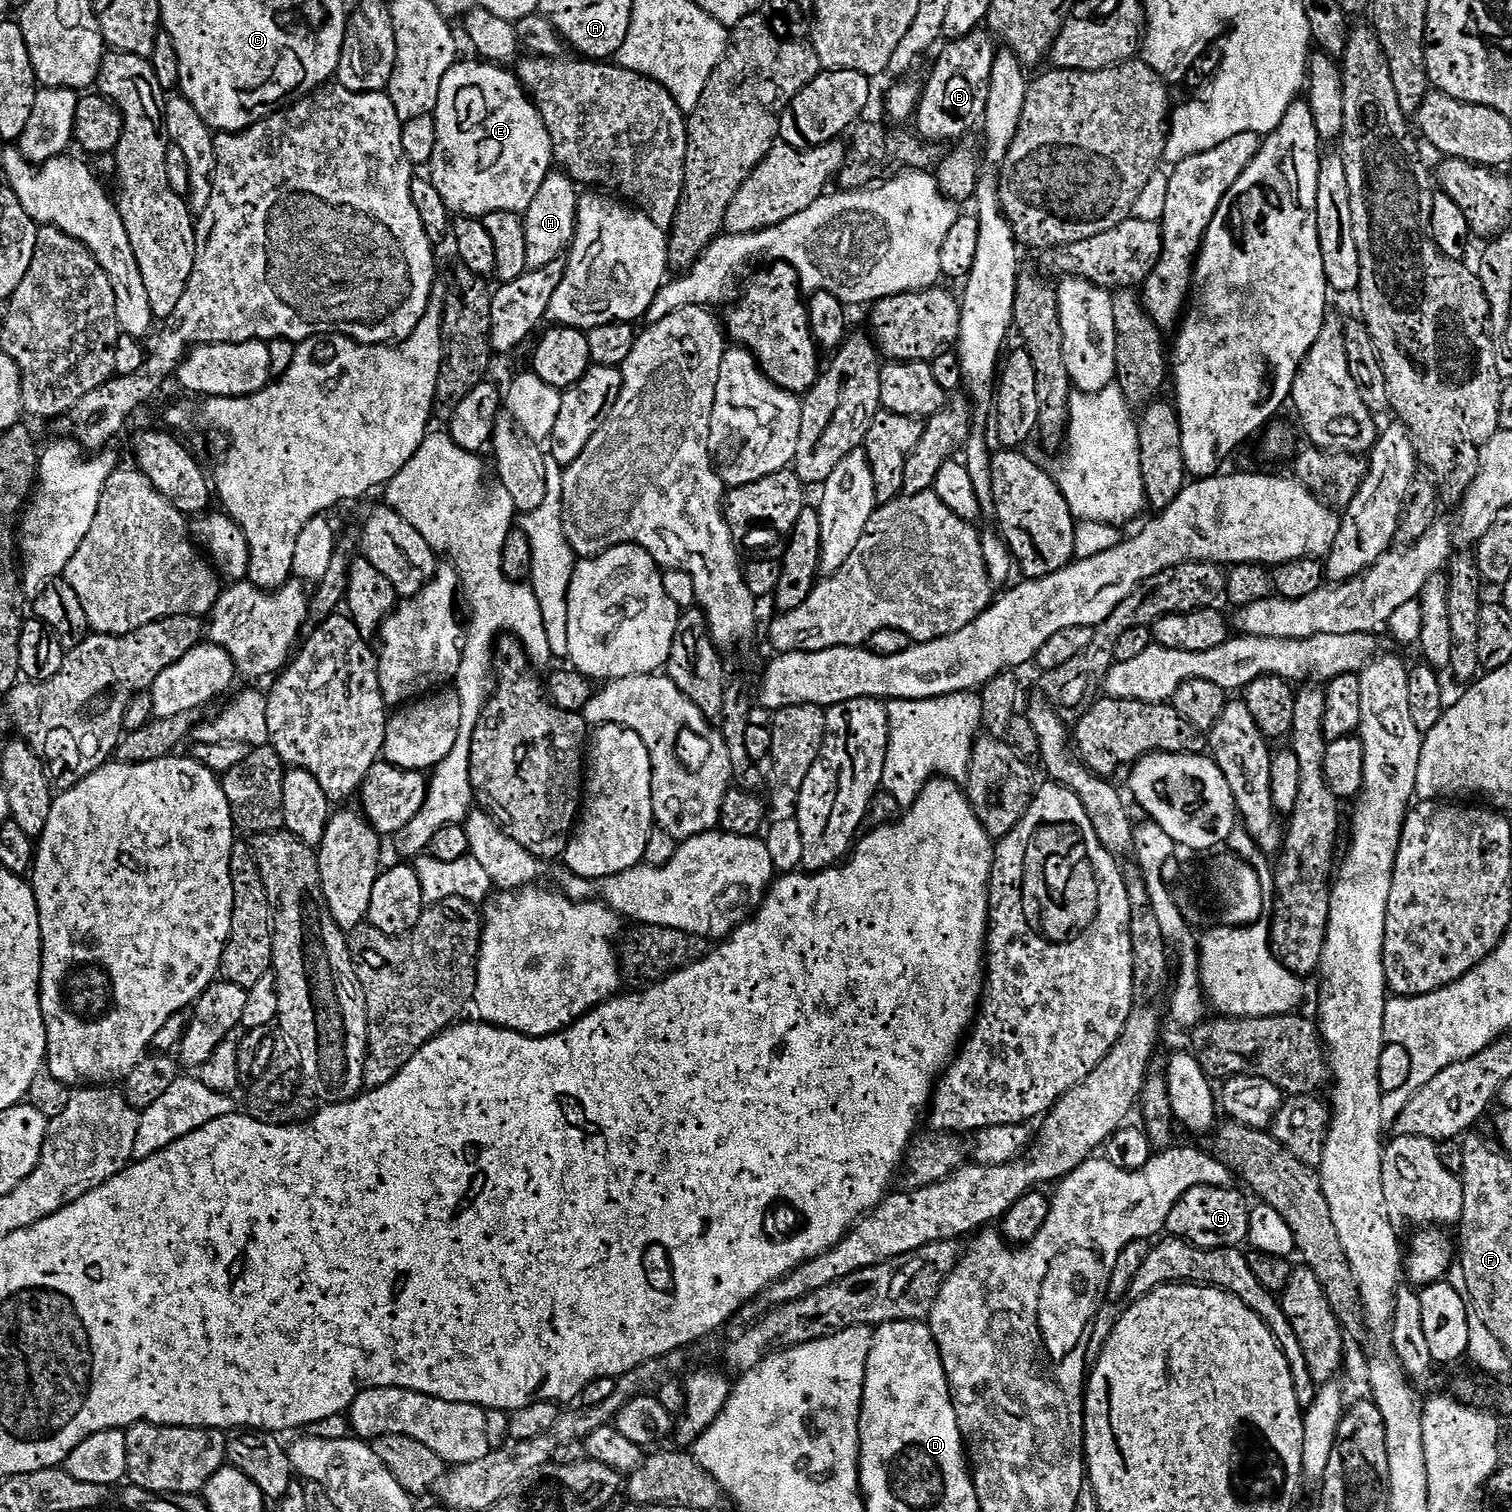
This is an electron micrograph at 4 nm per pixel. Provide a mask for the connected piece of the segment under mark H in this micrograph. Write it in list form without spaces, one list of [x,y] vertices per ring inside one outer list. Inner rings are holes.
[[[563,170],[549,172],[542,186],[538,186],[534,202],[530,202],[530,206],[522,213],[526,230],[526,262],[529,269],[550,266],[550,262],[561,259],[571,249],[572,239],[576,236],[576,211],[579,201],[576,181]]]

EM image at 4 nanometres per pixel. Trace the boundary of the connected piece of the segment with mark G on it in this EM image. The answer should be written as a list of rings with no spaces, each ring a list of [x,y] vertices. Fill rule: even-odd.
[[[1198,1186],[1186,1190],[1170,1210],[1167,1231],[1177,1240],[1184,1240],[1199,1248],[1240,1248],[1248,1239],[1250,1230],[1250,1204],[1235,1187],[1215,1188]]]

